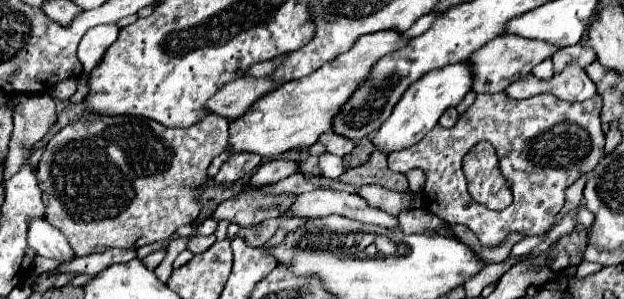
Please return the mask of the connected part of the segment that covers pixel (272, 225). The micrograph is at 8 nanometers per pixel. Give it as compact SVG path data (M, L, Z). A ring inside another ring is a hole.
M270 218L270 220L264 220L262 224L256 224L256 226L250 226L250 228L242 228L238 234L244 236L246 240L250 240L252 246L262 246L266 240L270 240L270 236L272 236L278 228L294 230L294 228L300 228L302 224L306 224L306 220L302 220L302 218L290 218L290 220Z

